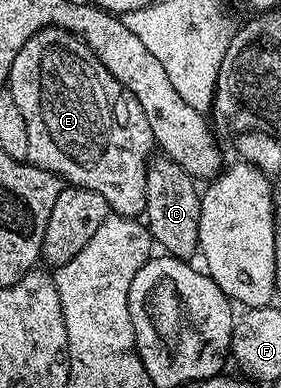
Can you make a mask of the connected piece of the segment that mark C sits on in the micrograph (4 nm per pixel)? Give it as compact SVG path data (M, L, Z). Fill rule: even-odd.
M156 156L149 162L143 174L143 180L147 184L147 200L145 201L145 214L147 215L147 225L149 234L153 237L154 243L161 246L166 255L171 258L182 260L192 259L192 254L196 255L199 250L199 212L201 211L201 196L198 183L188 174L188 172L175 160L164 156Z

